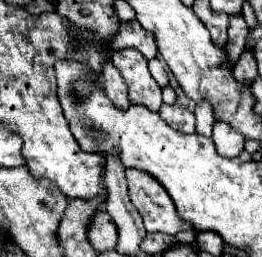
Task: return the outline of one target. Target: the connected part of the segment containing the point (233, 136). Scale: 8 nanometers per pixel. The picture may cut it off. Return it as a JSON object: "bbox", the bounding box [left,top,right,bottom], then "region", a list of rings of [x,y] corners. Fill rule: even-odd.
{"bbox":[211,122,245,158],"region":[[[215,122],[211,138],[217,146],[217,152],[225,158],[235,158],[243,150],[243,144],[245,144],[245,138],[241,138],[241,134],[235,132],[225,122]]]}

